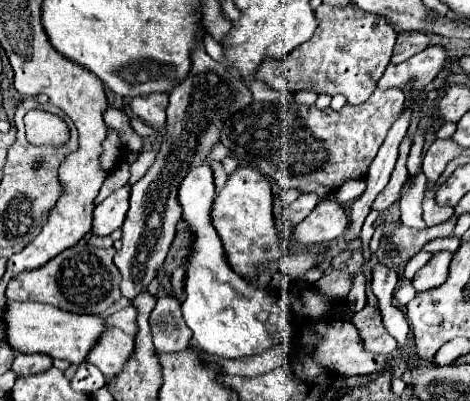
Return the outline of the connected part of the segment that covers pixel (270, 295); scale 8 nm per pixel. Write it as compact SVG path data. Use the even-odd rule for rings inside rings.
M209 164L193 168L179 186L179 204L183 208L183 220L195 232L193 254L187 260L187 278L185 278L185 302L183 318L193 332L193 342L207 354L219 358L249 358L269 350L279 344L281 338L293 334L293 312L287 310L279 292L269 292L257 286L251 286L241 276L237 276L231 266L223 260L223 244L211 224L211 204L215 198L213 172ZM283 328L283 332L281 332Z

